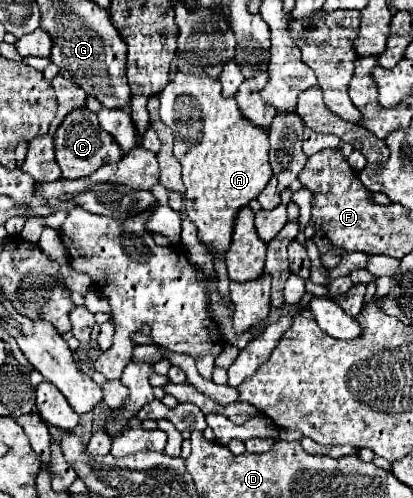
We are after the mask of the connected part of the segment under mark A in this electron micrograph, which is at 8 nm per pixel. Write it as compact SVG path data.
M174 72L170 84L160 92L160 118L174 132L174 156L182 164L182 180L186 184L184 210L186 216L198 226L198 236L204 244L224 254L230 244L232 224L236 210L246 206L252 198L264 190L272 176L268 162L268 132L248 120L234 100L234 96L224 96L220 90L220 80L208 74L188 74Z

